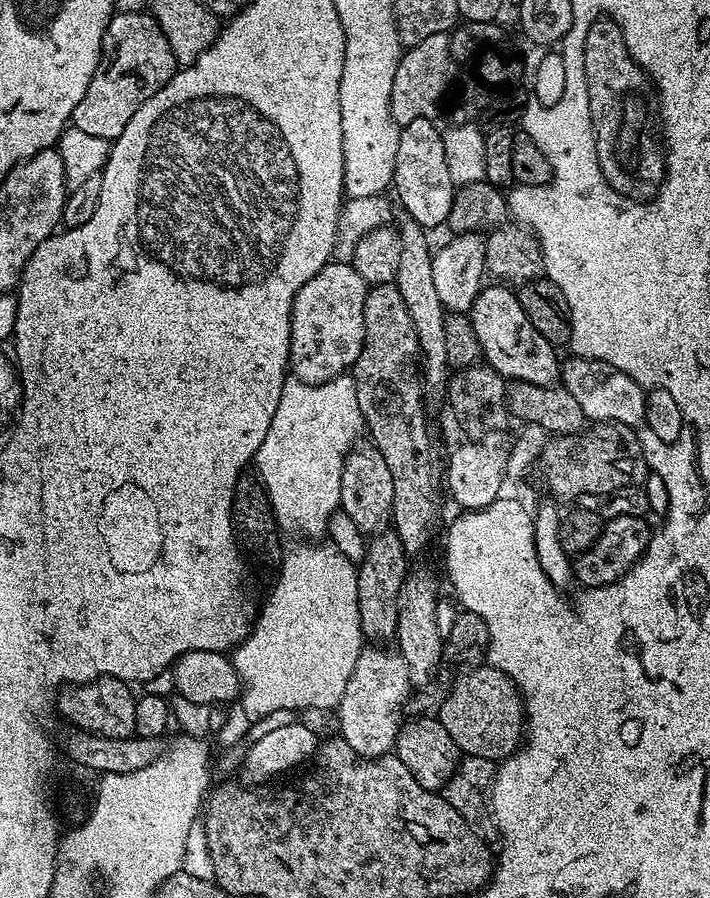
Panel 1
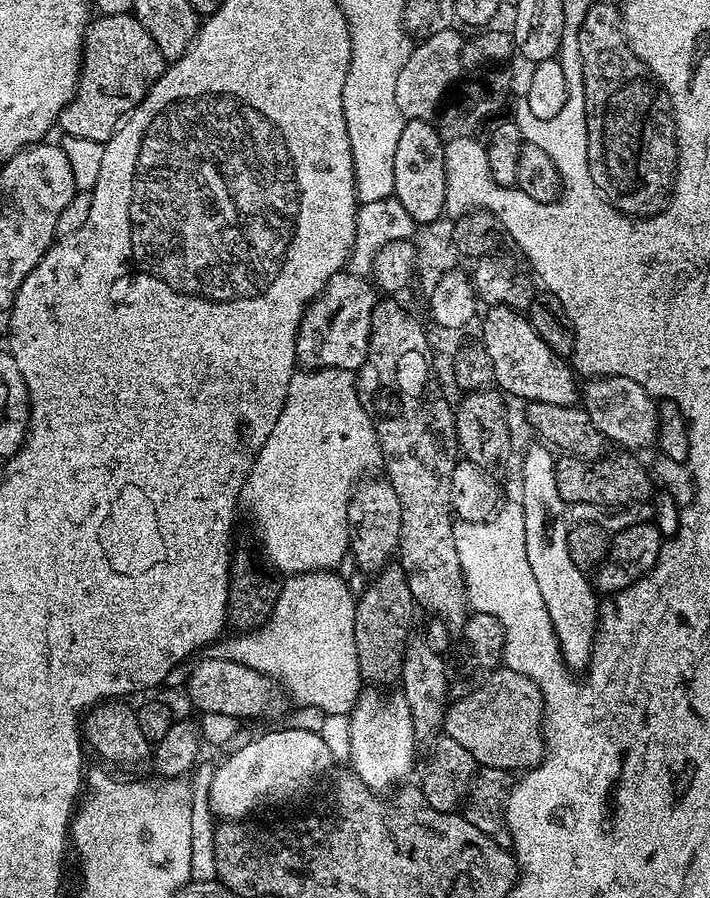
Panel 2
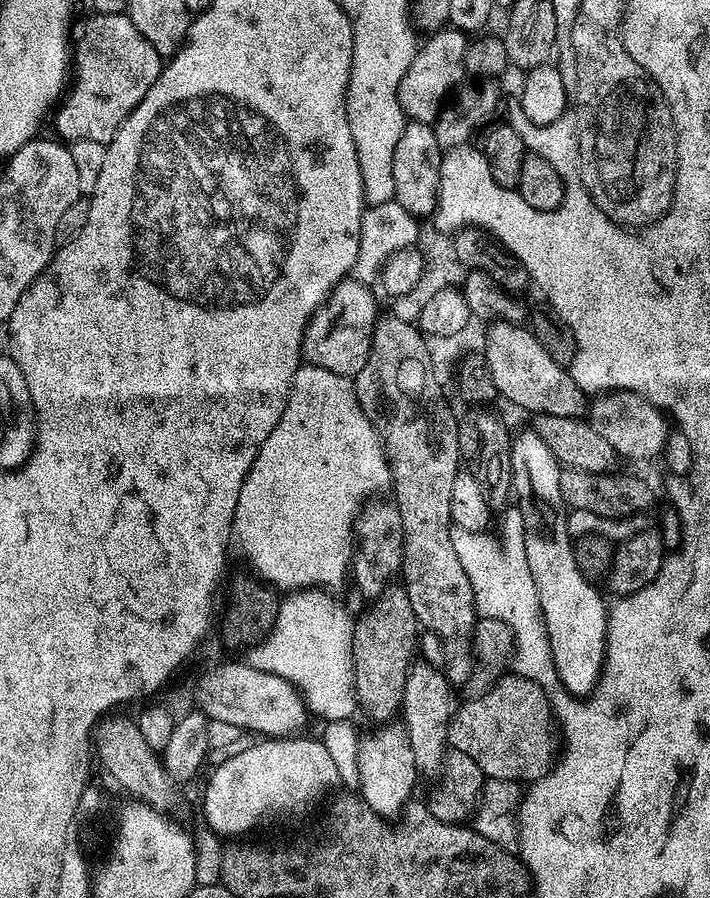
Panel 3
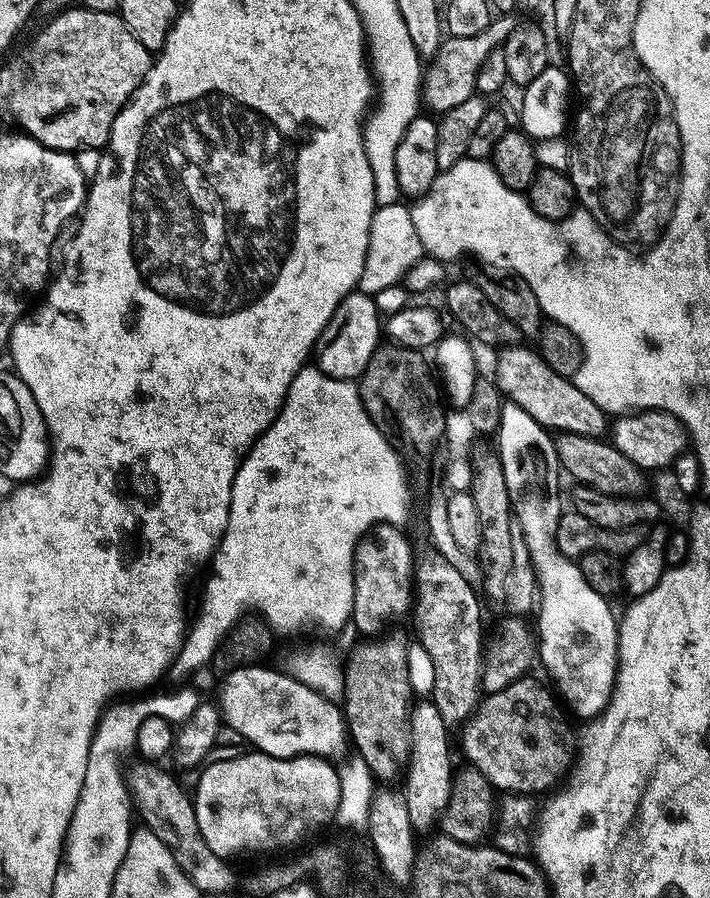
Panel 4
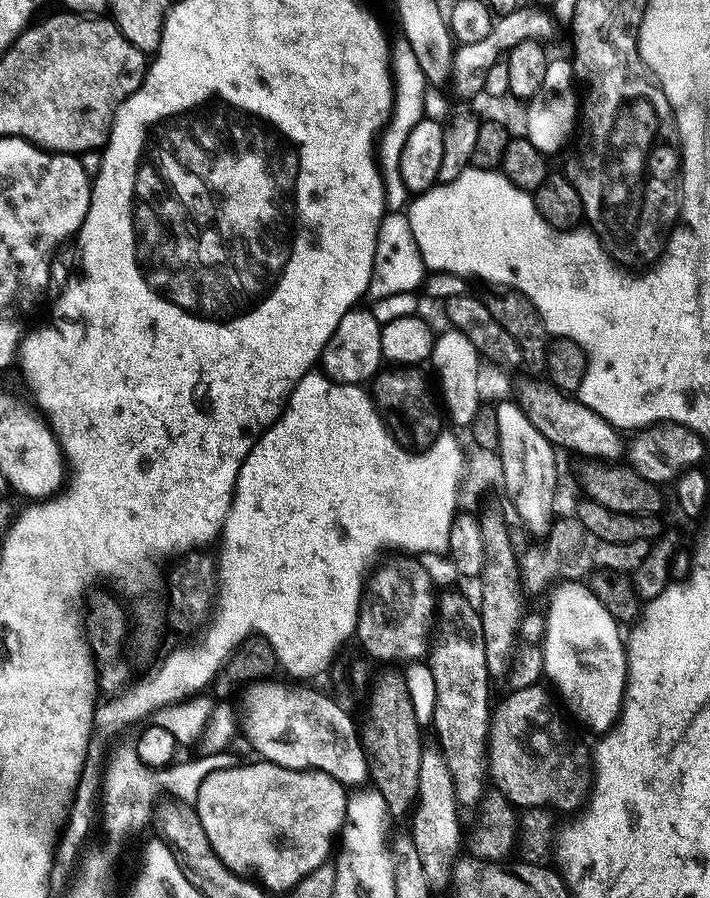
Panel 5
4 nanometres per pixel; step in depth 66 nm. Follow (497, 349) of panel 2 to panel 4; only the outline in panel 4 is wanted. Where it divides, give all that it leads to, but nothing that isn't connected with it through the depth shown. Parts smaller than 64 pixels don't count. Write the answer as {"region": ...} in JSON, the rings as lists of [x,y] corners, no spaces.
{"region":[[[504,348],[496,360],[496,386],[511,403],[522,406],[534,422],[543,428],[559,434],[582,434],[583,436],[603,437],[606,432],[606,414],[586,394],[582,394],[579,384],[569,377],[558,374],[546,366],[539,351],[528,348]]]}

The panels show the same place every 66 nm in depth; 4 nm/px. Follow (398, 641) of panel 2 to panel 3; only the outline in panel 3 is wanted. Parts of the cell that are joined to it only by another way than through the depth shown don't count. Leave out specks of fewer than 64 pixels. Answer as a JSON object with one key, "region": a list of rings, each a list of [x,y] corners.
{"region":[[[390,586],[380,595],[368,609],[354,620],[352,624],[353,634],[353,670],[354,688],[356,689],[356,703],[359,711],[365,712],[372,720],[377,720],[380,726],[387,725],[397,719],[404,703],[404,691],[406,690],[406,678],[408,669],[414,663],[414,657],[418,652],[418,625],[414,606],[410,606],[410,598],[404,593],[403,587]]]}

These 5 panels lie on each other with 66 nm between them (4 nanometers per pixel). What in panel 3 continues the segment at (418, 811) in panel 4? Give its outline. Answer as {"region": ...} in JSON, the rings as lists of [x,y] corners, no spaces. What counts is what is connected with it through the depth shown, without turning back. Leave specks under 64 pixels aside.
{"region":[[[424,662],[413,663],[408,669],[408,677],[406,678],[406,690],[404,691],[404,703],[402,705],[402,727],[408,733],[408,741],[410,742],[410,750],[414,754],[414,762],[416,763],[416,771],[421,777],[435,777],[437,773],[443,769],[444,757],[449,751],[448,743],[448,724],[452,720],[454,711],[454,703],[452,704],[453,687],[448,683],[448,677],[444,675],[437,667],[429,666]]]}

